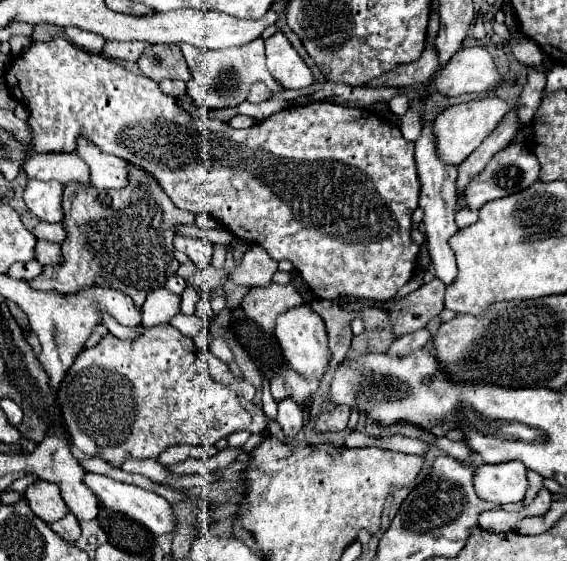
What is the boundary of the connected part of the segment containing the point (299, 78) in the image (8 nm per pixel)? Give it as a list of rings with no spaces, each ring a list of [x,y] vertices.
[[[277,31],[269,41],[265,41],[265,47],[267,69],[283,89],[303,89],[313,85],[313,71],[299,57],[299,53],[293,49],[293,45],[281,31]]]

